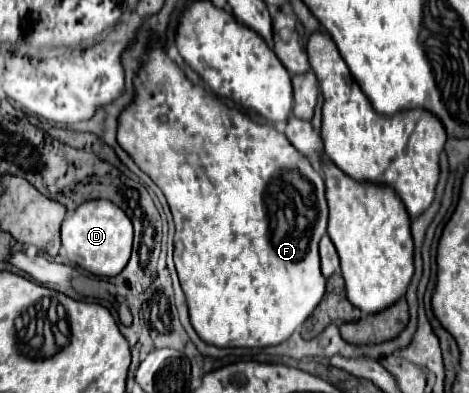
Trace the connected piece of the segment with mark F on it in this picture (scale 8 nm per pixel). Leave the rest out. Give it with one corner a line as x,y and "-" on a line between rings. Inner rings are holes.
157,45
155,51
147,55
145,67
135,77
135,87
137,87
135,103
129,105
119,117
117,141
167,197
167,203
171,207
173,221
175,221
175,267
177,267
177,273
181,275
181,287
187,297
189,319
191,319
193,329
207,345
213,345
219,349
271,347
271,345
279,345
287,341
295,331
303,329
303,323
313,315
313,311
317,309
317,305
321,303
325,295
325,277
321,275
321,267
319,267
319,241
327,233
327,219
329,219
323,177
311,167
311,163
301,153
295,155
295,147
289,143
289,139
281,131
277,131
271,125
257,125
245,113
241,113
241,119
239,115
235,117
235,111
231,111
223,101
219,101
215,95
207,95
201,87
195,87
185,77
185,73
165,55
161,45

